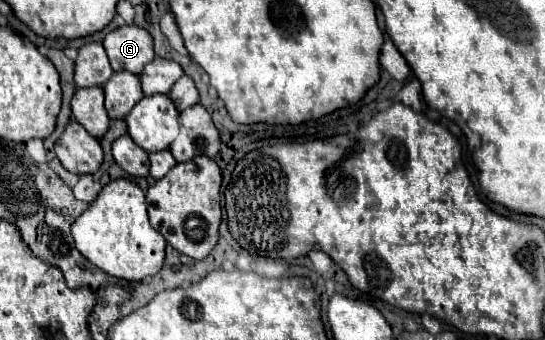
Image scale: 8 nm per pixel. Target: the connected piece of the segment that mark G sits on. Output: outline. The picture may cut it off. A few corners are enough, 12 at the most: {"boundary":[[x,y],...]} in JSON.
{"boundary":[[123,25],[105,37],[113,71],[141,75],[155,59],[151,35]]}

